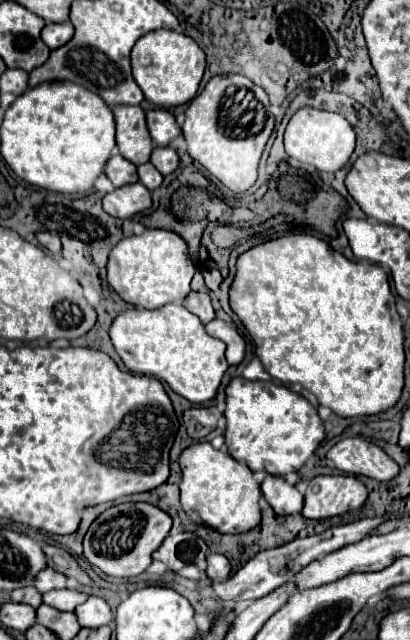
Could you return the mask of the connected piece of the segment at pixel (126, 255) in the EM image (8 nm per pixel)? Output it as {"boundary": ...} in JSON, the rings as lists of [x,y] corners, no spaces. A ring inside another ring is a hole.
{"boundary":[[[145,230],[141,236],[123,238],[109,256],[107,276],[113,290],[137,308],[159,308],[167,302],[183,302],[191,292],[189,284],[195,274],[195,264],[185,240],[169,230]]]}

